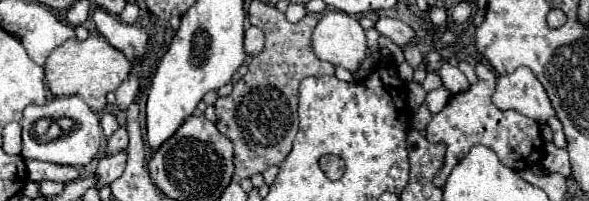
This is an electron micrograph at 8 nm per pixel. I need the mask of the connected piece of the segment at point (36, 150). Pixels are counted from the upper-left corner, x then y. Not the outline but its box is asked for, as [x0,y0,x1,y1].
[21,95,101,165]

